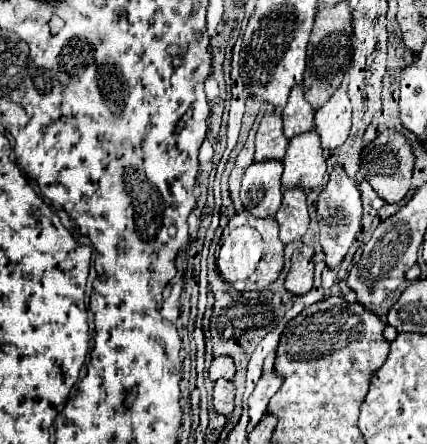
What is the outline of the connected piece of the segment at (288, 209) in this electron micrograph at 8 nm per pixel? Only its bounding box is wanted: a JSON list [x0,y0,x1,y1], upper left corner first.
[276,190,310,244]

